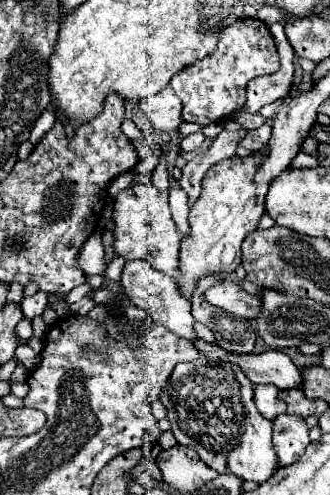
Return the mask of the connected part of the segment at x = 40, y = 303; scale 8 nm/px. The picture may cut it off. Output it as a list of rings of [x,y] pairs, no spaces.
[[[41,291],[35,293],[33,297],[25,297],[25,299],[21,301],[21,311],[23,311],[23,315],[25,315],[27,319],[35,319],[35,317],[43,315],[45,307],[47,307],[47,295],[41,293]]]

